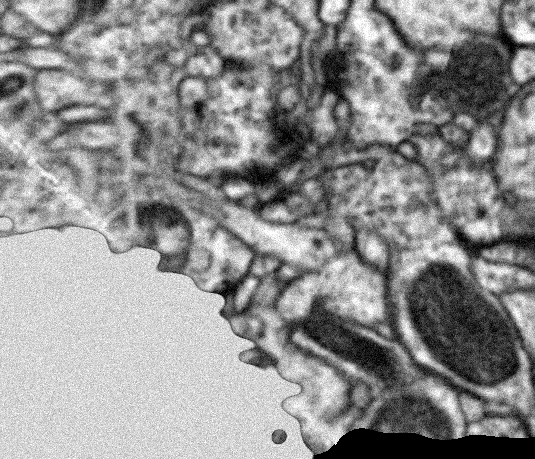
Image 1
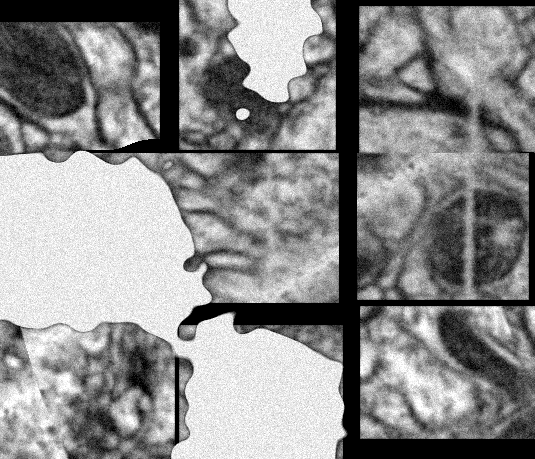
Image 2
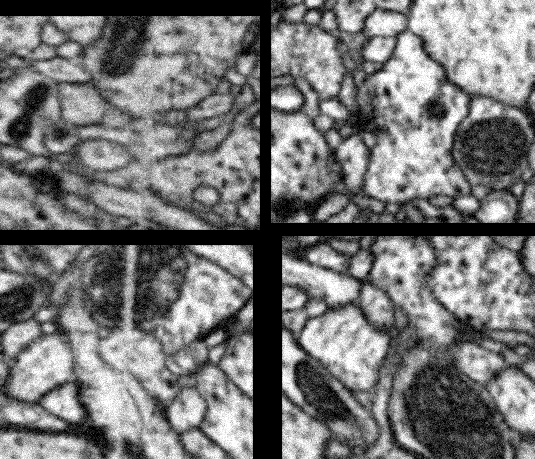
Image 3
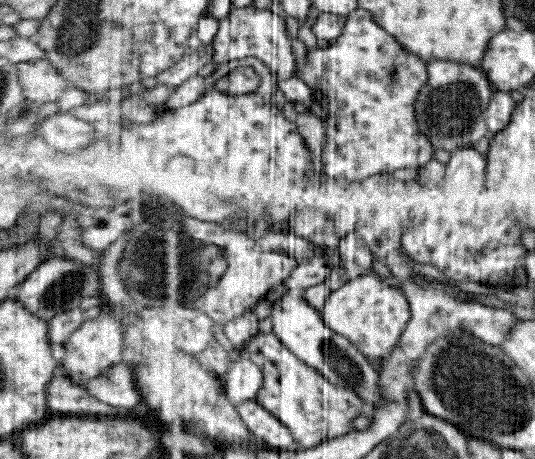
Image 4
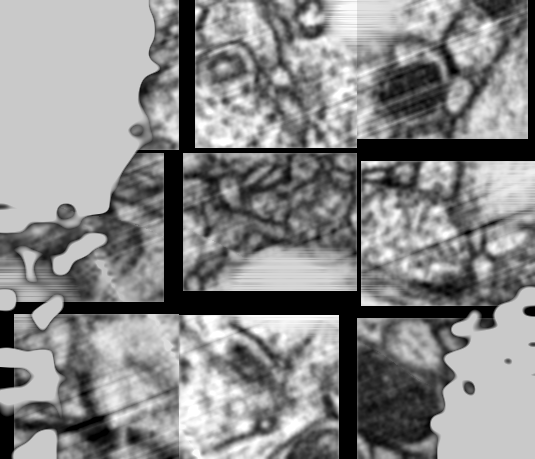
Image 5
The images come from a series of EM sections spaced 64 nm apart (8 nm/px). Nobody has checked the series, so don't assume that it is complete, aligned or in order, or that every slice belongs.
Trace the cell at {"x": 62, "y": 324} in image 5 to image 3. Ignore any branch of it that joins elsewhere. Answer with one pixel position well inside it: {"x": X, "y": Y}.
{"x": 47, "y": 363}

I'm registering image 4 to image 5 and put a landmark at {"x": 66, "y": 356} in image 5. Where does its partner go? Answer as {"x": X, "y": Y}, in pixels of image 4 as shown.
{"x": 117, "y": 345}

